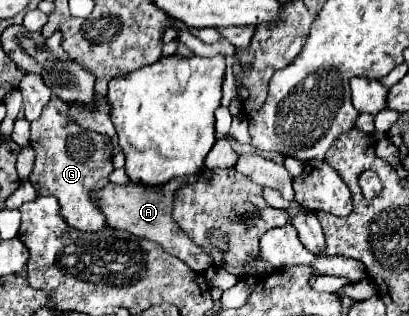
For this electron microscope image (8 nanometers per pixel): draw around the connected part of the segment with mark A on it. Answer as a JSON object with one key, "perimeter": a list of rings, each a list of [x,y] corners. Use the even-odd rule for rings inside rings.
{"perimeter":[[[108,184],[106,188],[94,192],[94,200],[98,202],[100,210],[106,216],[106,224],[110,228],[126,230],[138,238],[146,238],[152,242],[158,242],[168,254],[180,258],[184,264],[188,264],[194,272],[204,274],[212,266],[212,256],[208,256],[194,240],[190,240],[180,226],[172,220],[172,196],[174,192],[184,186],[184,184],[168,184],[168,188],[162,188],[160,192],[152,188],[140,188],[140,184],[126,184],[126,186],[116,186]]]}

